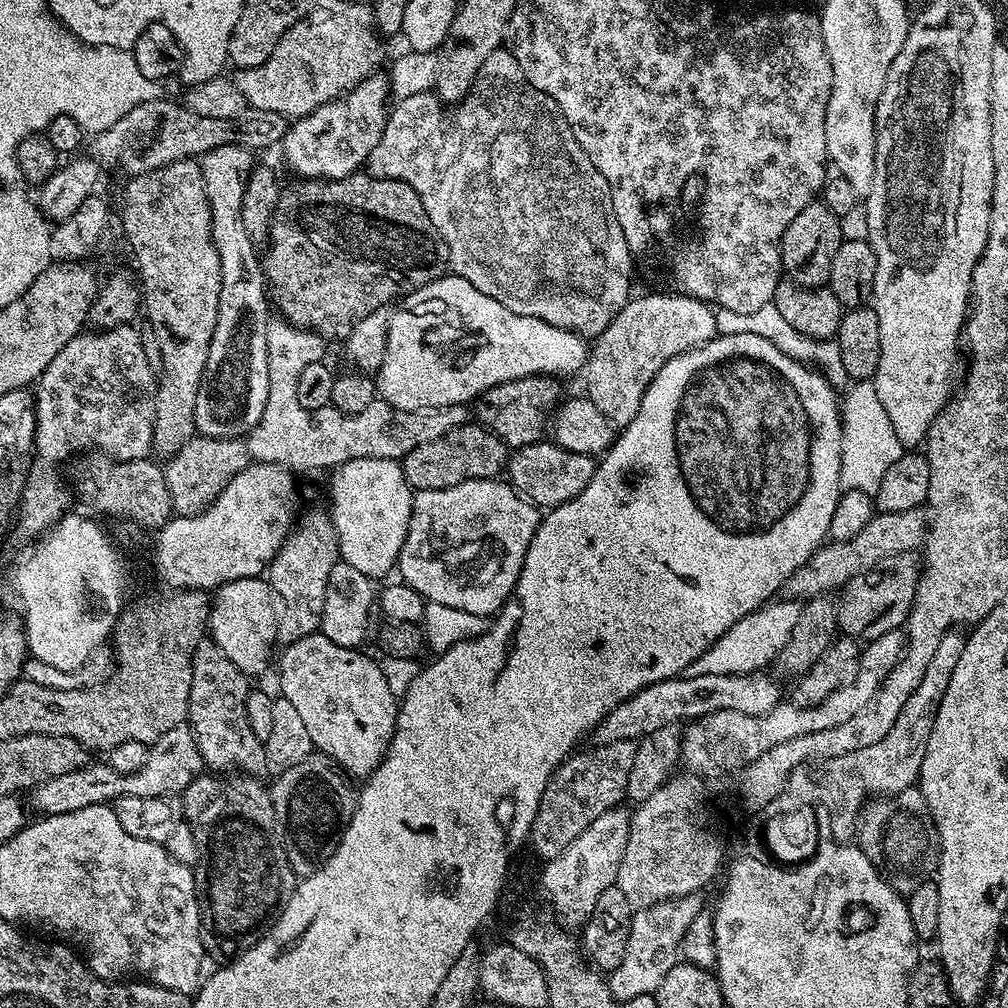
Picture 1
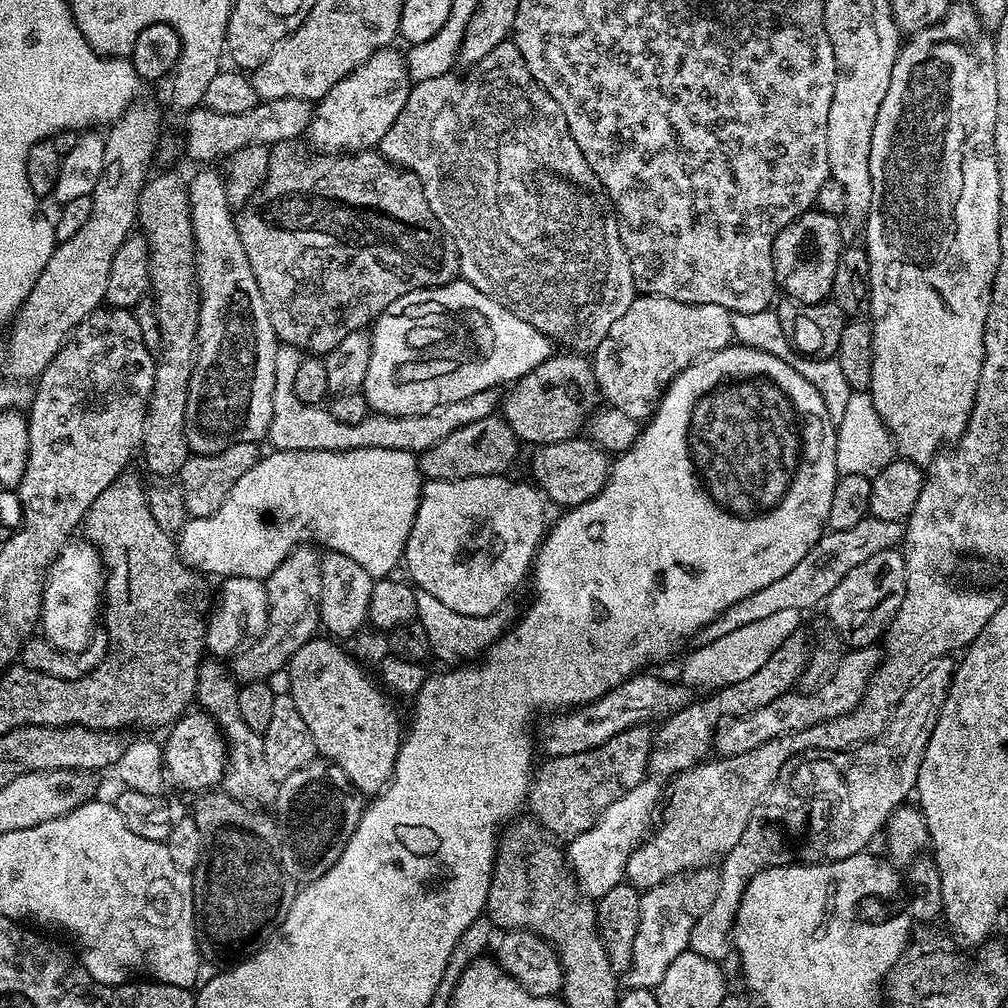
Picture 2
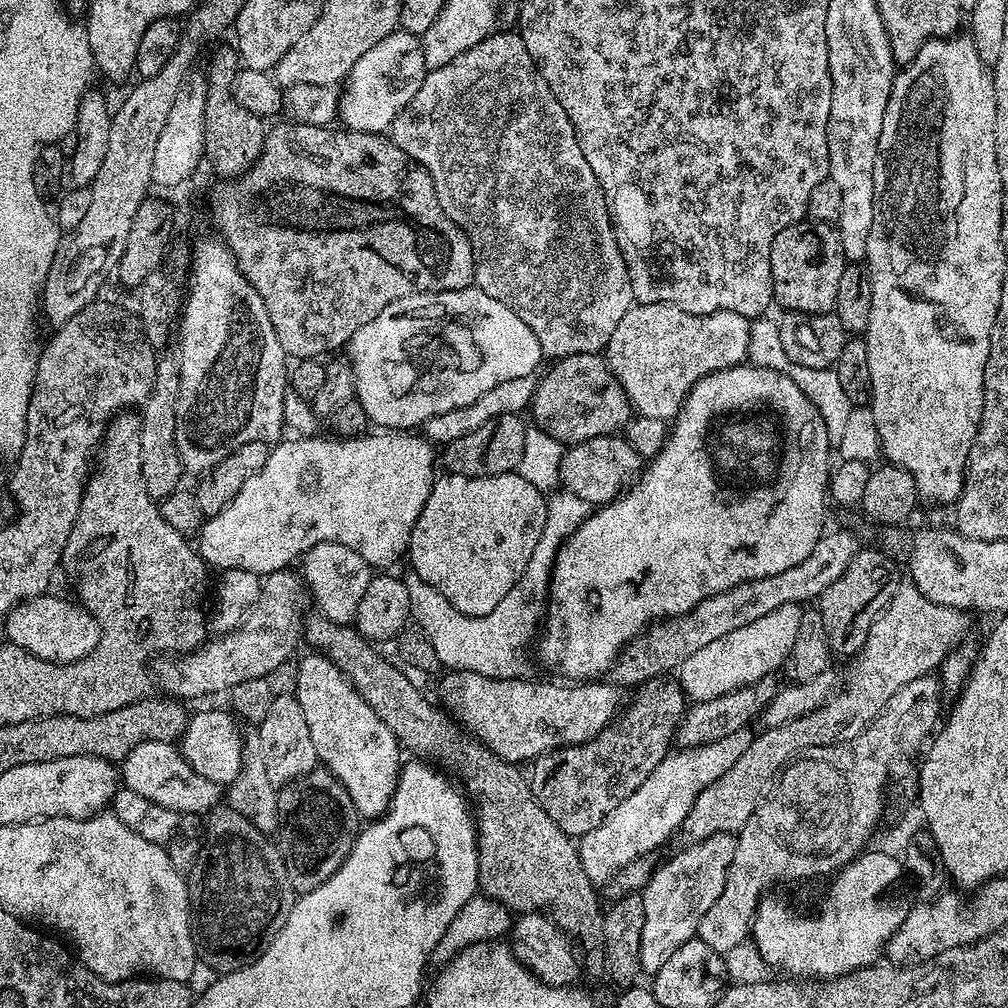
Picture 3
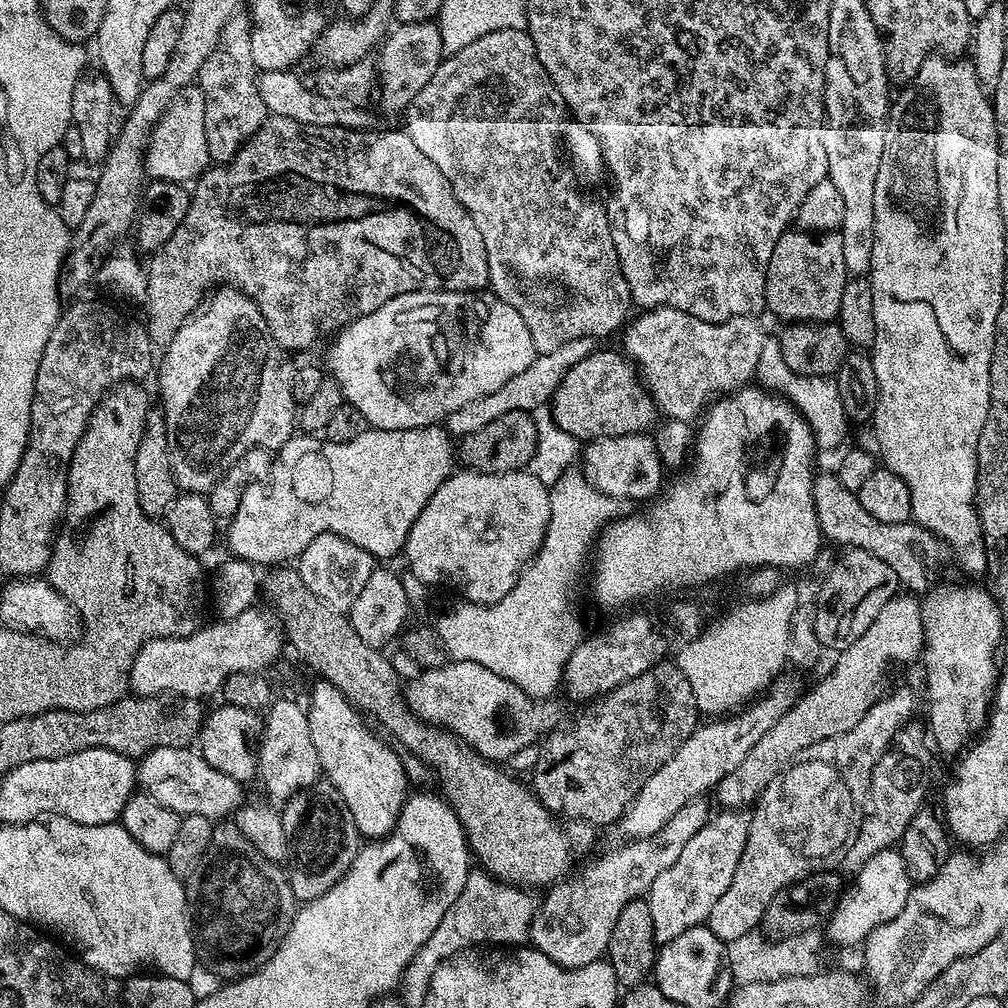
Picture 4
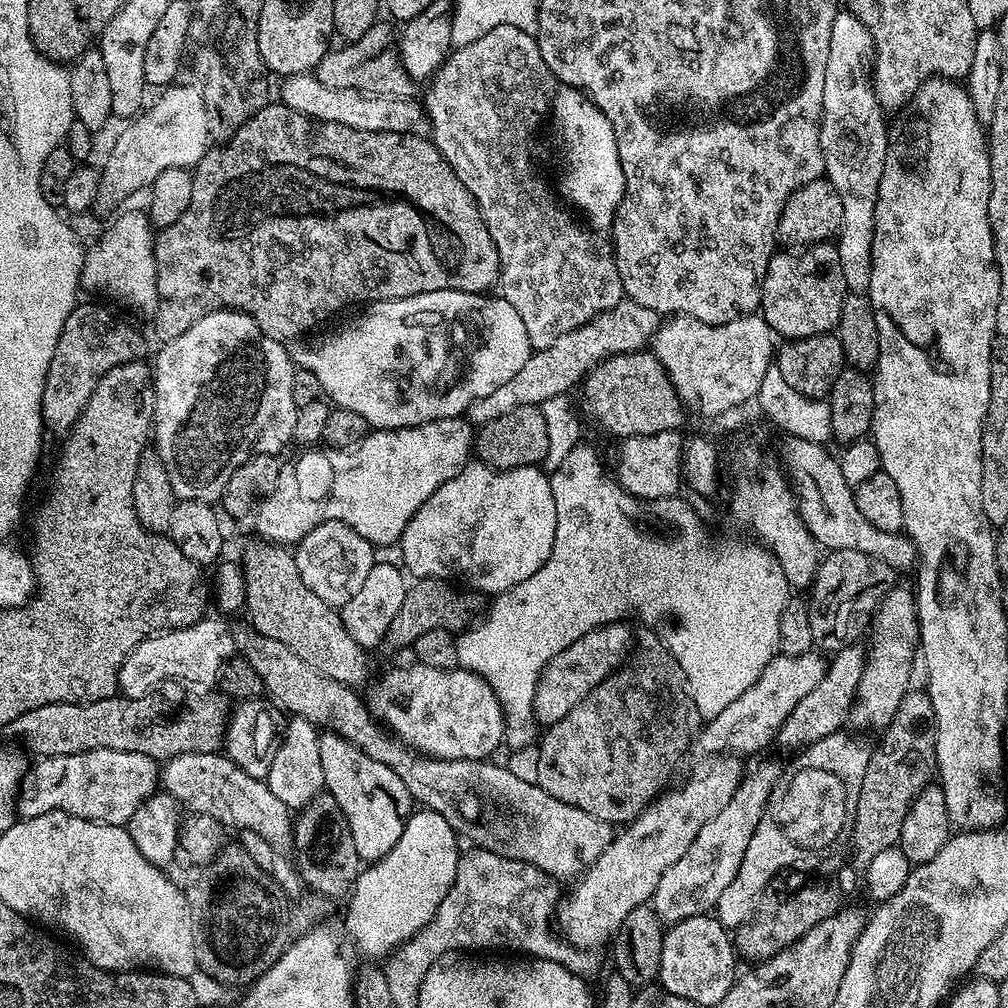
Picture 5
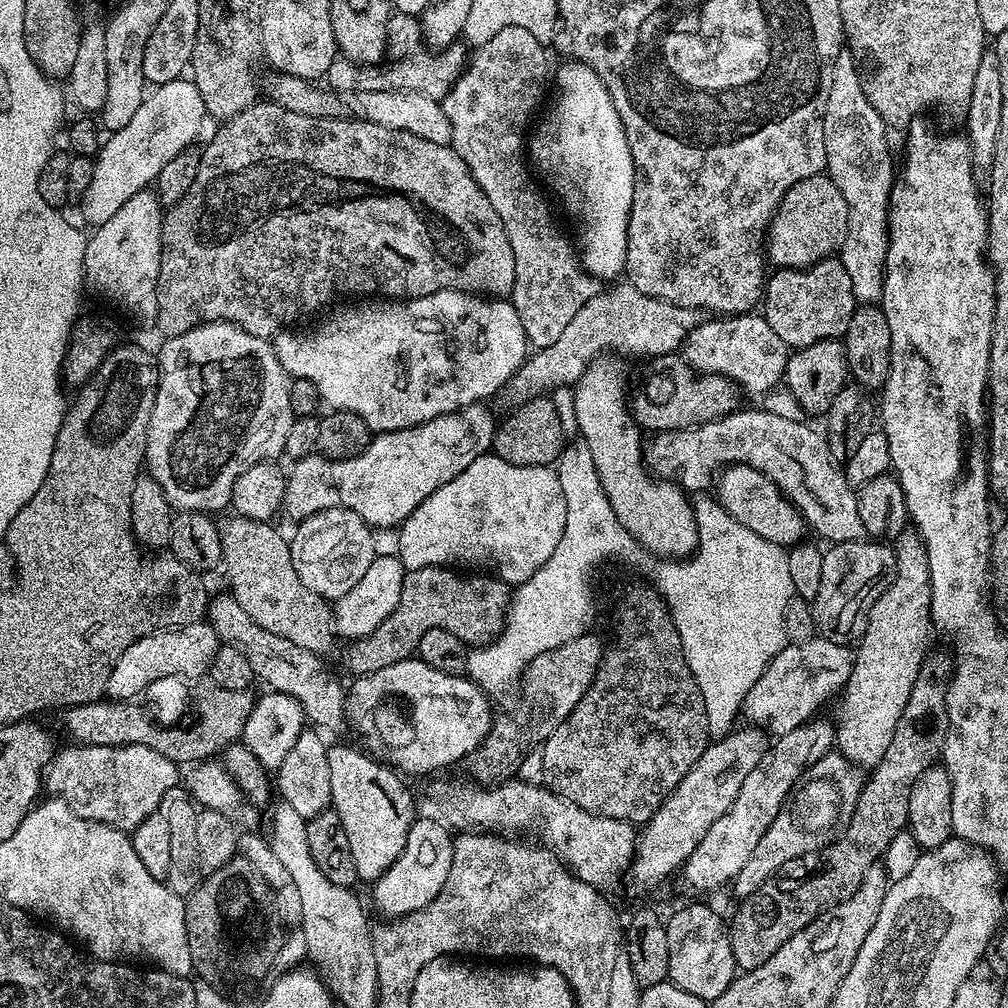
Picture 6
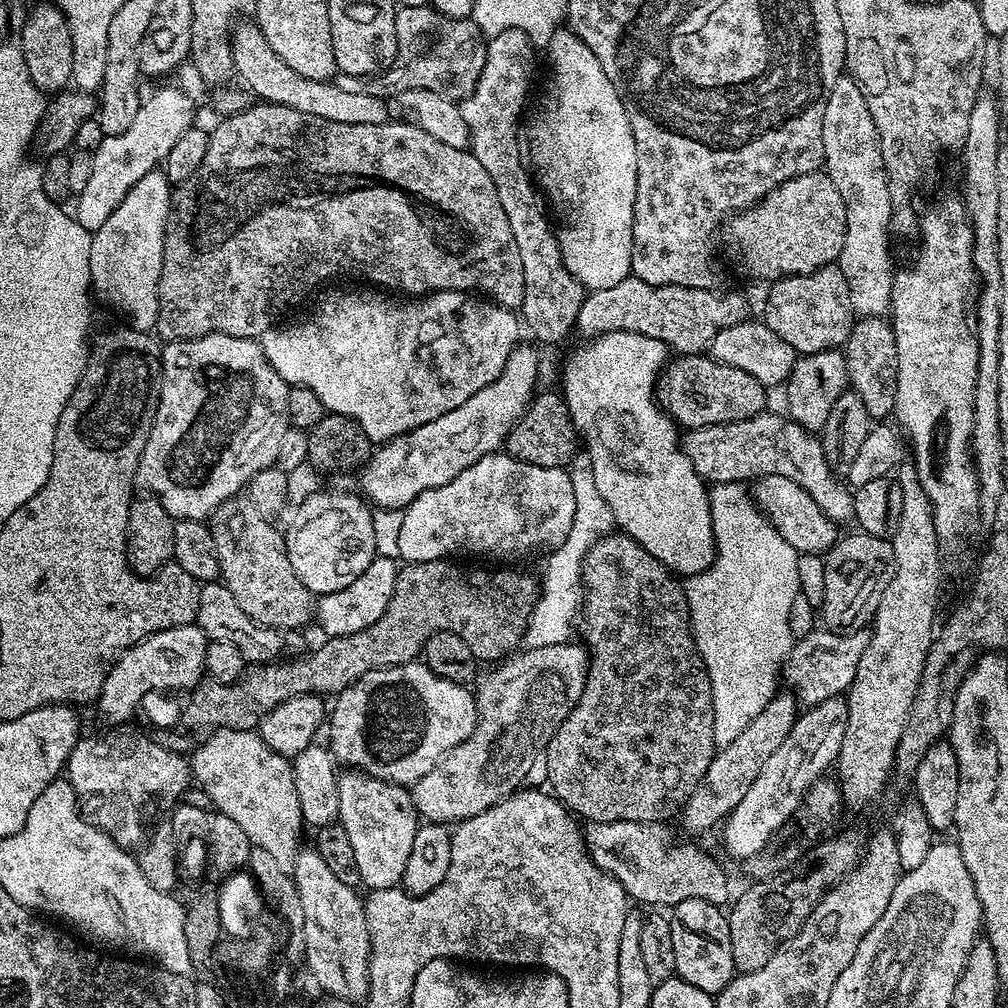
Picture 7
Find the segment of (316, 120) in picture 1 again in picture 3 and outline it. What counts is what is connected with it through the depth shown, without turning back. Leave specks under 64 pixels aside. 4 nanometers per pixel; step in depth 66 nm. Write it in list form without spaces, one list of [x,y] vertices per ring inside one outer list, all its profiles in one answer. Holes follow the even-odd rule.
[[[403,30],[392,32],[382,38],[382,42],[370,46],[348,72],[339,93],[339,123],[344,123],[341,125],[350,132],[387,133],[410,98],[418,94],[418,86],[422,86],[425,75],[421,37]]]

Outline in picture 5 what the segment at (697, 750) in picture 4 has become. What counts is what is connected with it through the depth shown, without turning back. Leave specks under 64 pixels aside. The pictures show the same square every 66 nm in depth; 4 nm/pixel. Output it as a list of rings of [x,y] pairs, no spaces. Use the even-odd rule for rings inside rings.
[[[813,650],[801,656],[786,656],[777,654],[773,656],[762,670],[759,676],[750,687],[722,714],[718,714],[713,720],[707,721],[698,733],[698,748],[704,754],[745,754],[744,752],[756,752],[759,748],[764,748],[769,743],[775,741],[780,727],[790,718],[794,706],[822,682],[826,671],[826,660],[819,651]]]

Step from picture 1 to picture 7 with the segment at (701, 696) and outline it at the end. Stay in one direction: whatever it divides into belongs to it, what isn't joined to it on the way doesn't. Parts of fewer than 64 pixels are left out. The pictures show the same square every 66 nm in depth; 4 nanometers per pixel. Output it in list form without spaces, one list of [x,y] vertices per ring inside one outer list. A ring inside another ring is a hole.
[[[422,662],[375,668],[335,700],[326,724],[332,759],[392,784],[411,786],[430,774],[449,750],[470,738],[476,725],[473,689],[434,674]]]

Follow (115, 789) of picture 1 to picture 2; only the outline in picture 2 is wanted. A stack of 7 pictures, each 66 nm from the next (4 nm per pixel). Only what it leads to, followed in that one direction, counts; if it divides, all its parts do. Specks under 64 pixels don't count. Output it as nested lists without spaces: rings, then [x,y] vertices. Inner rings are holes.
[[[192,710],[180,717],[175,724],[167,729],[168,737],[162,740],[162,751],[164,753],[164,770],[169,781],[177,780],[184,788],[189,788],[195,794],[212,790],[224,779],[224,769],[228,767],[228,749],[221,736],[215,720],[203,710]]]

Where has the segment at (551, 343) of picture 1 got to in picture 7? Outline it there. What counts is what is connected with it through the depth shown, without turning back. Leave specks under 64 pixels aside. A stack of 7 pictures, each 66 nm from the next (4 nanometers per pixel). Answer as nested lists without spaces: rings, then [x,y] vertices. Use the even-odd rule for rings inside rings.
[[[340,292],[337,296],[322,301],[305,320],[300,320],[297,324],[281,323],[279,326],[269,328],[263,336],[259,337],[260,345],[270,366],[274,366],[274,370],[278,370],[280,377],[289,386],[314,390],[314,394],[318,394],[318,398],[322,398],[324,409],[329,413],[337,412],[343,416],[349,416],[351,420],[356,420],[358,426],[362,426],[362,430],[366,430],[366,438],[370,438],[373,445],[379,446],[385,440],[405,436],[407,432],[418,430],[418,426],[426,426],[426,422],[434,422],[434,418],[442,418],[442,414],[450,414],[450,410],[458,410],[458,406],[462,406],[462,402],[466,402],[466,398],[470,398],[470,394],[478,394],[478,390],[482,390],[482,386],[490,386],[490,382],[494,382],[494,378],[498,378],[498,374],[502,374],[502,366],[506,366],[506,358],[510,358],[510,354],[521,339],[522,324],[517,313],[511,308],[504,308],[501,304],[481,298],[476,294],[434,292],[419,298],[408,298],[405,301],[405,304],[379,304],[374,297],[367,296],[364,292]]]

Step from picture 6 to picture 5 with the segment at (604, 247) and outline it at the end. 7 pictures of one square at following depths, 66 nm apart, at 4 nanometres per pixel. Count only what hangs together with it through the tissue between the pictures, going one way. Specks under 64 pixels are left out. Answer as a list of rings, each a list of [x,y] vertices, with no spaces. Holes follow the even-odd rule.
[[[567,86],[561,87],[557,91],[550,112],[553,117],[556,115],[556,136],[560,139],[560,160],[564,163],[564,169],[560,172],[561,189],[559,188],[562,196],[562,191],[564,191],[563,199],[569,205],[577,204],[588,215],[587,223],[593,229],[611,229],[612,217],[615,216],[624,197],[624,175],[622,174],[622,162],[618,158],[616,135],[606,114],[602,114],[599,106],[589,96],[584,95],[579,88]]]

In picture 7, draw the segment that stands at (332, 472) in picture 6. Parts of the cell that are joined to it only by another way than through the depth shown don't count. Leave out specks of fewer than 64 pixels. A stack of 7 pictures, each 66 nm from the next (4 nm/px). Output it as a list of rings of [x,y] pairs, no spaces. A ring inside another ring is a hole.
[[[517,343],[510,358],[506,358],[506,366],[502,366],[502,374],[498,374],[498,378],[494,378],[490,386],[482,386],[478,394],[470,394],[470,398],[466,398],[466,402],[462,402],[458,410],[450,410],[450,414],[442,414],[442,418],[434,418],[434,422],[426,422],[426,426],[418,426],[418,430],[407,432],[405,436],[393,440],[385,440],[379,445],[373,451],[371,460],[359,473],[359,476],[361,475],[359,491],[376,508],[403,510],[410,502],[414,502],[414,498],[418,498],[418,494],[426,490],[434,490],[434,486],[446,486],[450,478],[458,478],[458,474],[462,474],[466,466],[474,466],[478,458],[501,451],[505,447],[510,430],[518,423],[520,416],[538,392],[536,379],[540,376],[540,356],[530,345],[524,343]]]

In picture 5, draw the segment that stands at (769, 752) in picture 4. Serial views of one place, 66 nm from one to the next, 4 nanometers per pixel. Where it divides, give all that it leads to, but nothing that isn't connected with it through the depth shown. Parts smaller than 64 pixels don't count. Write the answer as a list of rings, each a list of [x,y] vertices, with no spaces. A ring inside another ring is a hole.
[[[859,643],[851,644],[831,657],[822,682],[818,682],[818,686],[814,686],[814,690],[810,690],[810,694],[806,694],[806,698],[802,698],[798,706],[794,706],[790,718],[780,727],[775,739],[777,745],[803,750],[808,745],[841,731],[848,724],[848,715],[856,700],[858,682],[862,678],[866,659],[865,649],[860,647]]]

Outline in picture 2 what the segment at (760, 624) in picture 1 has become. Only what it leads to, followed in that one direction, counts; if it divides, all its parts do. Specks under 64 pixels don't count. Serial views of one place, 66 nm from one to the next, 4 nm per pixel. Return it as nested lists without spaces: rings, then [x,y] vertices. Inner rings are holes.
[[[781,610],[779,614],[770,614],[770,618],[762,618],[762,622],[750,622],[750,626],[742,626],[714,642],[697,647],[697,652],[692,652],[688,656],[688,661],[684,664],[685,685],[693,689],[706,688],[702,690],[715,690],[725,688],[728,684],[742,682],[742,678],[750,678],[794,634],[796,628],[802,624],[801,613],[794,610]]]

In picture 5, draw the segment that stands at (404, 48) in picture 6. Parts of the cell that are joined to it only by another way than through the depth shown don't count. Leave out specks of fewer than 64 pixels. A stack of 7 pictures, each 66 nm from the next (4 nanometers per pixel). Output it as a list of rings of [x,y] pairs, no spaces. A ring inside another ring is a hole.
[[[377,20],[362,38],[351,41],[344,48],[331,49],[323,56],[322,62],[314,69],[317,80],[330,89],[358,89],[375,96],[409,96],[416,87],[411,76],[400,63],[397,51],[386,50],[396,38],[396,30],[391,21]]]

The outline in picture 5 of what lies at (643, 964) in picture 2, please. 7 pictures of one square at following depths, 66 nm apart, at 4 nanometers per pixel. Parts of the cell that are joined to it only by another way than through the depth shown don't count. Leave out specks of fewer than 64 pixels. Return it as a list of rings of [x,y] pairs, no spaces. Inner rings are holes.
[[[760,764],[749,771],[740,781],[740,788],[734,790],[734,798],[726,802],[726,807],[702,830],[698,830],[698,838],[690,842],[690,850],[662,874],[658,886],[654,890],[650,906],[658,914],[661,924],[671,926],[686,918],[703,916],[715,909],[718,898],[722,898],[722,890],[734,882],[734,874],[738,874],[738,866],[742,866],[742,857],[746,854],[746,846],[750,846],[750,838],[754,830],[758,830],[758,822],[768,805],[774,786],[780,783],[782,771],[776,764]]]

